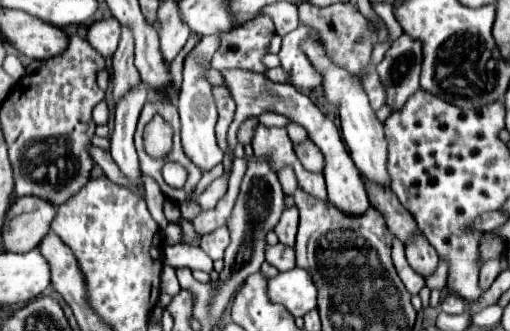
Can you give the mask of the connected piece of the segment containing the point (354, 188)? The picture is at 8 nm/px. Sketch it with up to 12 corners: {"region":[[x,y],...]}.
{"region":[[222,72],[236,100],[230,154],[246,118],[278,112],[322,150],[328,200],[370,206],[336,124],[290,84]]}

